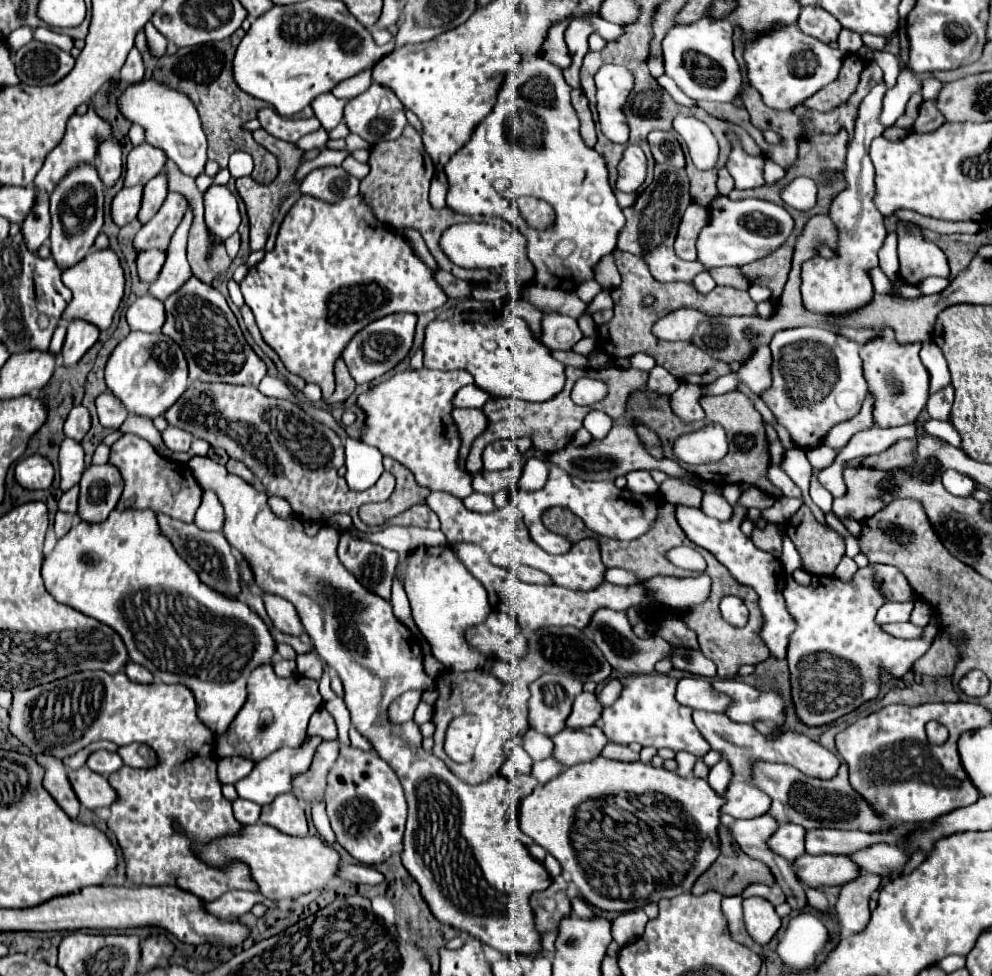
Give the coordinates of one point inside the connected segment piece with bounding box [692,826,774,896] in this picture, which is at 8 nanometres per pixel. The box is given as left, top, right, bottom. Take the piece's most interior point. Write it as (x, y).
(732, 872)

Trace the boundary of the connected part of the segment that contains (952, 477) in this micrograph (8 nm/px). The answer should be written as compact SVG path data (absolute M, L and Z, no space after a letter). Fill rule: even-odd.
M946 470L942 474L942 484L954 496L972 496L972 492L976 490L976 482L970 476L960 474L956 470Z

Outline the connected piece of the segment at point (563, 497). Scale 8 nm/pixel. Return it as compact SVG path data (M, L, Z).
M558 466L550 468L548 484L542 490L518 492L518 494L512 496L510 502L520 510L522 518L524 518L524 524L526 524L526 528L530 532L530 538L542 550L546 550L550 554L566 554L572 548L572 544L568 542L568 538L564 538L564 536L560 536L556 532L550 532L542 524L542 514L548 508L554 508L554 506L568 508L570 512L580 516L590 530L594 530L600 536L608 536L608 538L616 538L616 540L634 540L654 524L654 518L656 518L658 508L662 504L660 496L656 496L656 494L638 496L638 494L632 494L628 490L624 490L624 492L618 490L614 486L614 482L586 482L586 480L568 476Z

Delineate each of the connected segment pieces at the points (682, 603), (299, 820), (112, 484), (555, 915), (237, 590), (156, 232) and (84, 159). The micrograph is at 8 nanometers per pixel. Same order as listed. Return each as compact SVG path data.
M700 574L698 578L658 576L658 578L648 578L644 586L646 590L652 590L656 598L660 598L664 608L682 610L682 612L696 604L706 602L710 594L710 578L706 574Z
M294 792L280 794L274 802L262 806L260 822L278 828L290 836L306 836L308 834L308 820L300 806L300 800Z
M92 464L84 470L80 480L78 516L86 522L102 522L118 504L124 490L118 468L106 464Z
M556 876L546 890L534 892L530 896L530 906L534 910L534 926L542 938L542 952L538 952L540 956L552 956L558 922L572 910L566 888L566 880L562 876Z
M158 514L158 524L162 528L162 534L166 534L172 540L178 554L190 564L192 570L198 572L200 580L206 586L210 586L214 592L220 592L226 598L240 598L242 588L240 588L240 574L236 570L236 556L222 532L206 532L200 530L196 524L186 524L166 514Z
M168 192L162 208L156 212L156 216L142 226L142 230L134 238L134 248L138 252L150 250L150 248L160 248L166 250L168 242L182 222L184 214L188 210L188 202L184 196L176 192Z
M90 104L86 114L74 114L74 116L68 120L68 128L66 128L66 134L64 134L62 142L48 154L42 170L40 170L38 176L34 178L34 186L36 186L38 190L44 190L44 192L52 194L56 182L60 182L62 176L66 176L70 170L78 168L80 164L88 164L88 162L94 160L94 156L96 156L96 152L98 152L98 144L100 144L102 140L114 140L112 122L100 118L100 116L96 114L94 106Z

